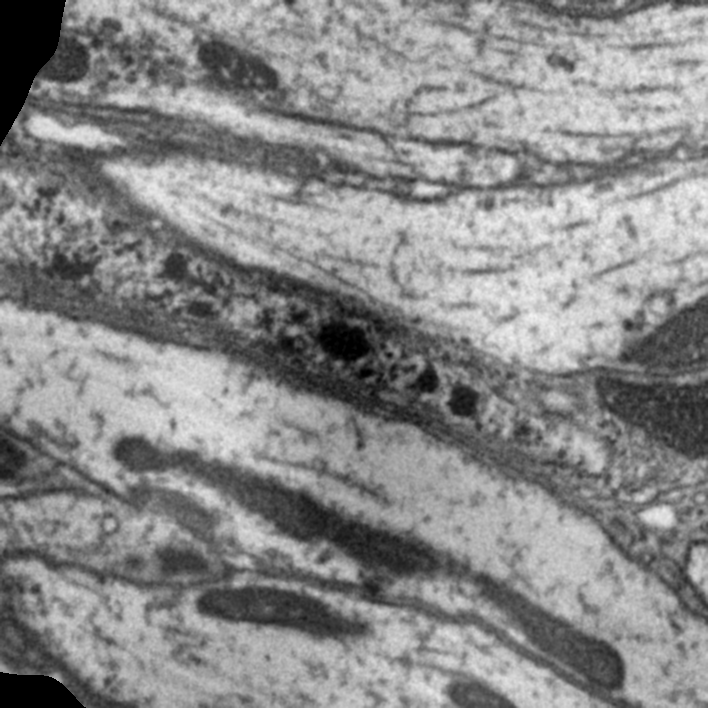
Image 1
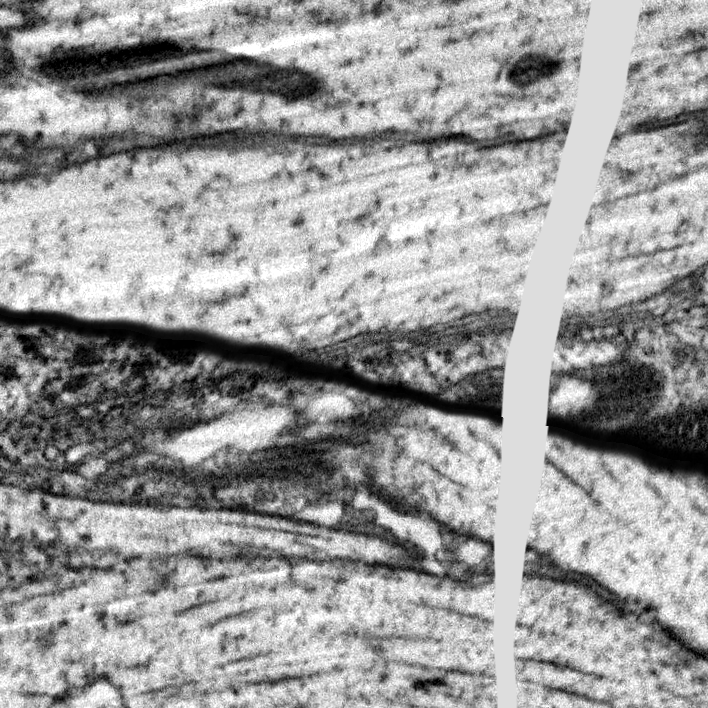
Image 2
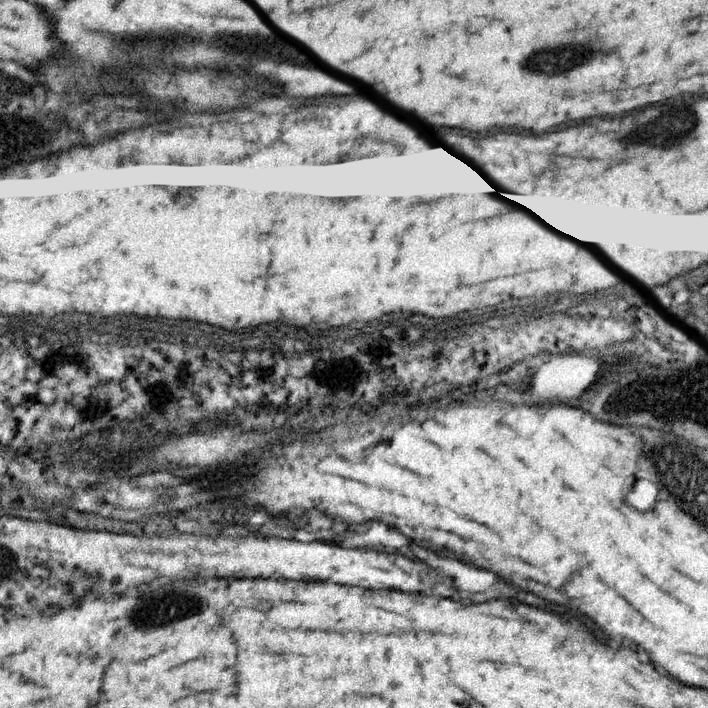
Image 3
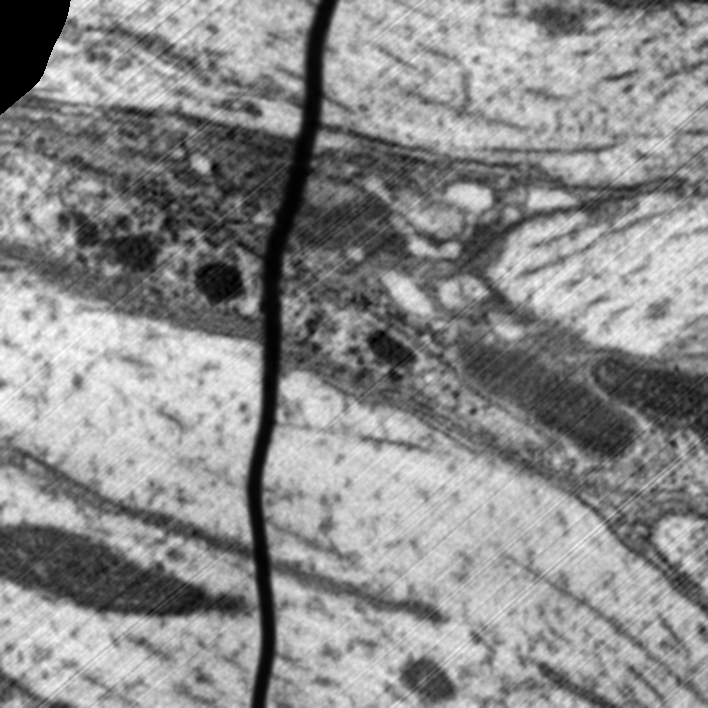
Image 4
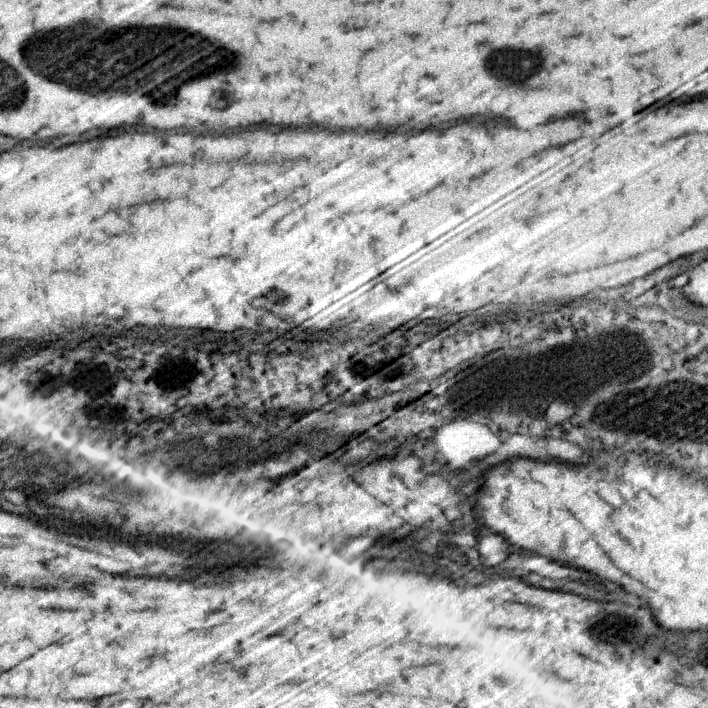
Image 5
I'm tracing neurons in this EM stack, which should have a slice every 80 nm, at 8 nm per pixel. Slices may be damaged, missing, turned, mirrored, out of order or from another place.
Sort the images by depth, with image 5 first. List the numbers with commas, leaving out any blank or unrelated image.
5, 4, 2, 3, 1

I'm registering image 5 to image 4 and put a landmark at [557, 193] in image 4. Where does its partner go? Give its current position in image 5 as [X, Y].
[501, 567]

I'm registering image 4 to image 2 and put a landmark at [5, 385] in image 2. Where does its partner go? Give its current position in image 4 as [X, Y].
[65, 199]

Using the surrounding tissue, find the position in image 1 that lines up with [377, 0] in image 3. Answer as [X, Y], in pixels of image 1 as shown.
[285, 700]

